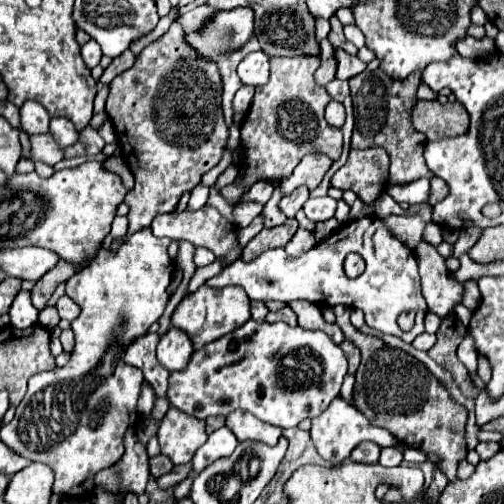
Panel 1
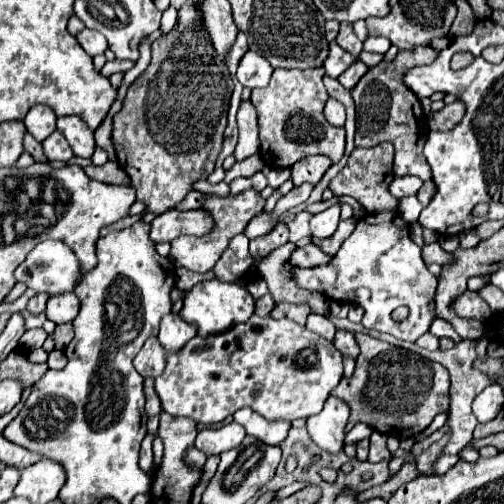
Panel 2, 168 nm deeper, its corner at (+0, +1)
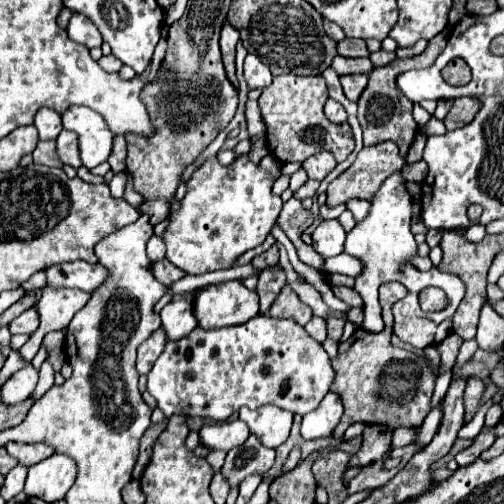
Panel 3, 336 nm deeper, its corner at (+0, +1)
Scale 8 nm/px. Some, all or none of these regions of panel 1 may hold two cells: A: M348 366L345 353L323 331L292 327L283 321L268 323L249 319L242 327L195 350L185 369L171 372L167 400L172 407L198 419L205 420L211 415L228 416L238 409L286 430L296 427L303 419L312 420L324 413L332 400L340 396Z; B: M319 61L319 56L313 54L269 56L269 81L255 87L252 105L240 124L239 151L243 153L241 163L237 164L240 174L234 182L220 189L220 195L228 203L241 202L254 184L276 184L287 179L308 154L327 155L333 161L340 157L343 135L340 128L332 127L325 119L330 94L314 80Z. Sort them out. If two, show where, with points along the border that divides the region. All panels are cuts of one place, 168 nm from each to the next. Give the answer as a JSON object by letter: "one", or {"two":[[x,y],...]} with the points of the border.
{"A":"one","B":"one"}

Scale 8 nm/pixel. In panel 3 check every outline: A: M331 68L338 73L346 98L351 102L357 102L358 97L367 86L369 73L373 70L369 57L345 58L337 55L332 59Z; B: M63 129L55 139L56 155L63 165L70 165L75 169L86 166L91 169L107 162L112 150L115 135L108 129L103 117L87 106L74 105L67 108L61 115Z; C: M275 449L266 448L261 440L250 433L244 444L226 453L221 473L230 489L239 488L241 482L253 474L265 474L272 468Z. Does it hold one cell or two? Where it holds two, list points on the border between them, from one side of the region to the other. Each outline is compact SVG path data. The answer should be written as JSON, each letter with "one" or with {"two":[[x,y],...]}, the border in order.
{"A":{"two":[[368,75],[361,72],[344,74],[339,77]]},"B":{"two":[[63,129],[68,129],[77,136],[78,155],[82,165]]},"C":"one"}

